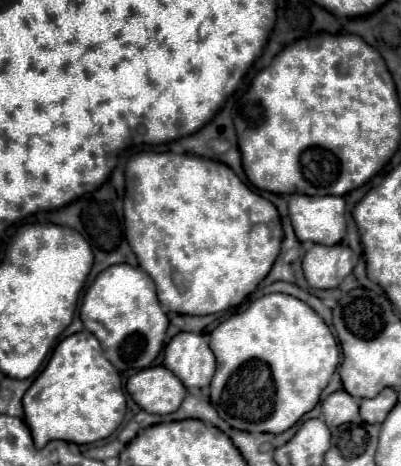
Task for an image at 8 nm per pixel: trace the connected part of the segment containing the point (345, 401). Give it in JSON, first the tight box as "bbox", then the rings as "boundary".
{"bbox":[321,390,359,428],"boundary":[[[339,390],[327,396],[321,404],[321,410],[323,410],[325,424],[329,428],[359,420],[359,400],[349,396],[345,390]]]}

